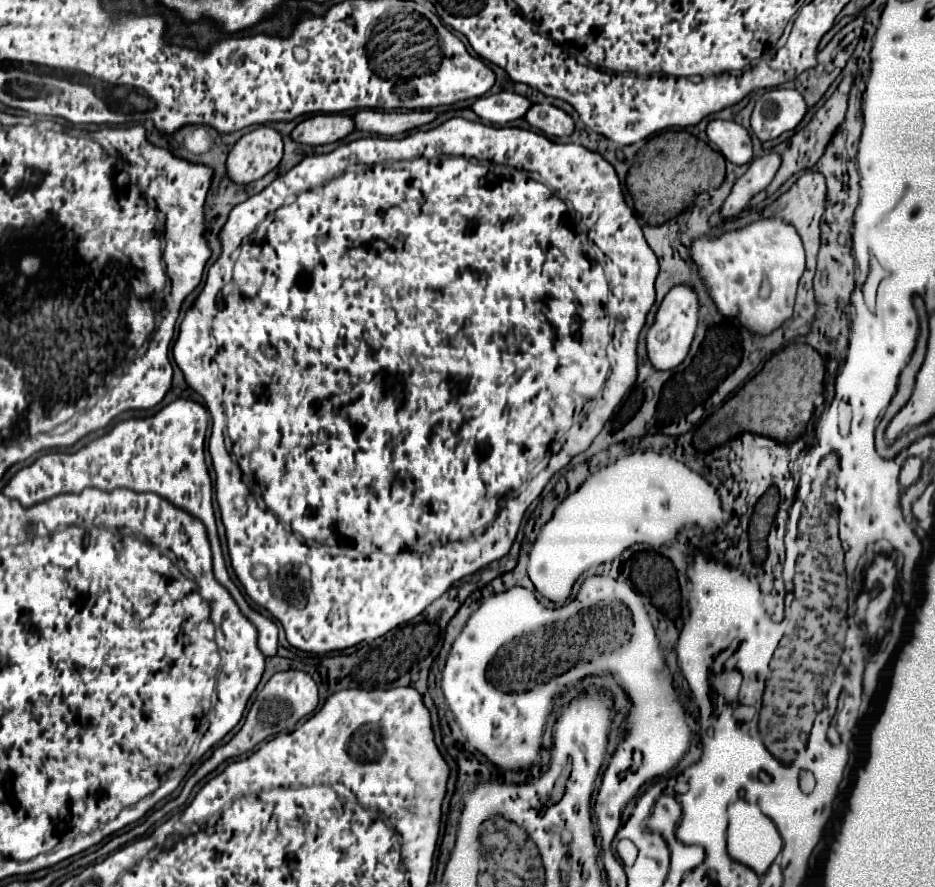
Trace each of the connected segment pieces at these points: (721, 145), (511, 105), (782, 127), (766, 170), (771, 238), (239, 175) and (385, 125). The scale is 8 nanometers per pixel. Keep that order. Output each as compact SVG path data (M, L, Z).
M712 120L706 134L718 152L732 164L742 166L752 160L752 138L744 126L726 120Z
M500 92L500 94L478 98L472 104L472 110L480 116L480 120L494 126L504 126L508 122L522 118L530 106L532 102L520 94Z
M774 88L756 100L752 112L752 130L758 140L774 140L782 132L794 130L806 116L804 96L794 88Z
M770 152L762 158L754 158L748 166L748 172L742 178L738 178L738 182L734 184L732 194L726 198L720 212L724 216L734 216L734 214L742 212L746 208L748 200L772 182L780 164L782 164L782 158L776 152Z
M762 218L744 228L722 232L720 236L700 236L690 244L690 258L698 266L698 276L710 294L716 310L724 318L736 318L750 334L768 336L776 328L780 328L790 316L794 308L798 280L804 272L804 248L802 240L794 226L782 218Z
M260 126L244 134L228 154L228 176L234 182L250 184L274 170L282 160L282 136L270 128Z
M360 110L354 116L356 128L380 136L396 136L410 132L414 128L426 126L438 118L438 112L432 110L412 110L412 112L374 112L374 110Z

